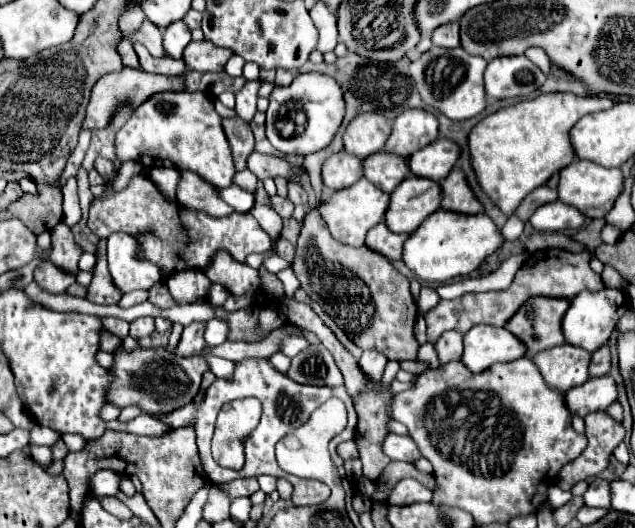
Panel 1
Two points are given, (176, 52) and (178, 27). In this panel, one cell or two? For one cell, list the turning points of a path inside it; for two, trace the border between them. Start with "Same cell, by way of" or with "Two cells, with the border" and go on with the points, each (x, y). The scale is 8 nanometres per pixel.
Same cell, by way of (179, 40)

